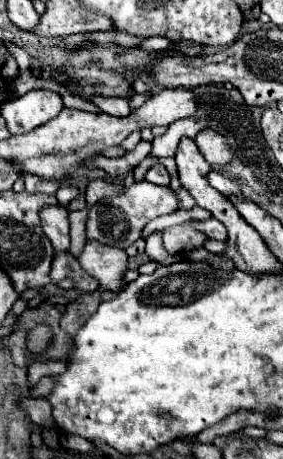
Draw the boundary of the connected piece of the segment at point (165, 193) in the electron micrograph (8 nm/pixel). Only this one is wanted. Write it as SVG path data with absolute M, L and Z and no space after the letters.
M148 181L132 183L132 187L128 187L122 195L106 199L106 201L102 201L96 207L90 209L88 223L86 223L86 239L88 241L98 241L98 243L104 243L104 245L110 245L110 247L126 249L142 237L142 231L148 225L148 221L152 221L154 217L160 217L160 215L174 213L178 209L180 209L178 207L178 197L168 187L152 185Z

